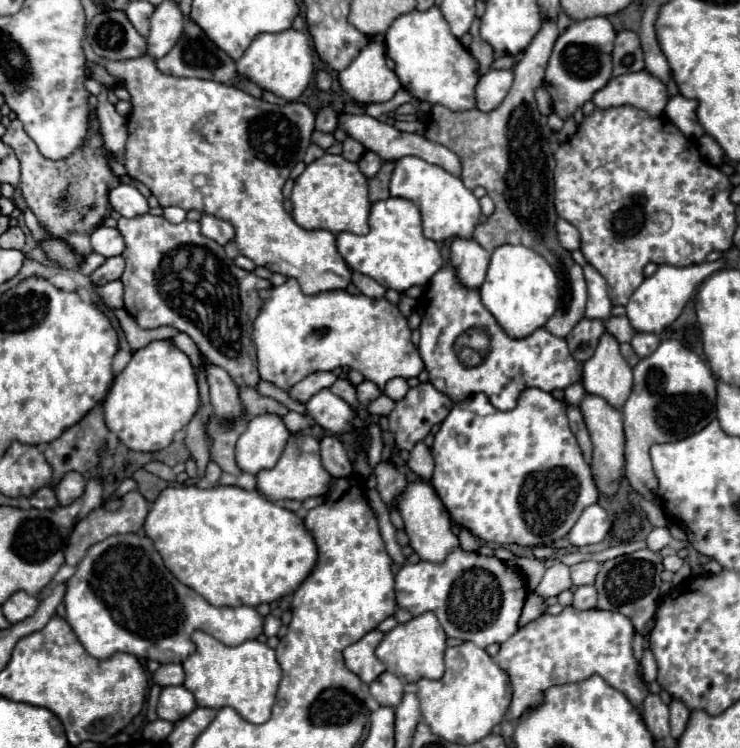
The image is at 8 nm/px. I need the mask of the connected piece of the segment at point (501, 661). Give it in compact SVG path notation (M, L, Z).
M566 606L558 616L542 614L538 620L520 628L500 646L498 652L498 666L508 674L514 692L506 720L516 722L526 708L540 704L544 690L550 686L580 682L592 674L602 676L610 686L624 692L634 706L642 706L648 688L638 676L638 662L632 654L632 638L634 626L624 614L606 610L582 612L574 606Z

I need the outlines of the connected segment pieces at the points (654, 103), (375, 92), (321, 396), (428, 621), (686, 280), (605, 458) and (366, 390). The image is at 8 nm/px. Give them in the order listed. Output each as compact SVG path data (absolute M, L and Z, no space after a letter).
M640 70L638 74L622 74L622 78L612 78L598 94L594 94L594 104L598 108L630 104L646 110L652 116L660 116L666 108L666 102L666 84L646 70Z
M374 40L338 74L338 78L346 94L358 104L388 102L402 86L396 72L386 66L384 44Z
M328 388L320 390L306 402L306 412L328 432L346 434L354 432L354 412L352 408L332 394Z
M426 612L418 618L412 618L406 624L398 624L390 630L384 640L376 648L376 656L382 660L388 672L398 676L404 684L418 682L420 678L438 680L444 674L444 650L446 650L446 634L432 612Z
M720 260L710 262L710 264L694 264L694 266L686 266L686 268L660 264L658 270L634 290L634 294L630 296L630 300L626 304L626 316L628 316L630 324L634 326L634 330L660 334L664 328L668 328L680 316L686 302L694 296L698 284L704 278L708 278L710 274L714 274L720 266L722 266Z
M586 394L580 402L580 410L586 422L586 428L590 432L592 444L594 444L594 458L592 458L592 474L594 482L604 496L614 496L618 492L622 472L624 472L624 428L622 428L622 412L614 410L604 398L598 398L594 394Z
M364 380L362 384L358 384L356 392L358 392L358 400L362 406L368 406L368 402L372 402L374 398L378 398L382 394L378 390L378 386L374 386L374 382L370 382L370 380Z

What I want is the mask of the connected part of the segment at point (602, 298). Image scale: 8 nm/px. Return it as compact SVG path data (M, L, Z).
M584 266L584 276L586 276L586 284L588 284L588 304L586 304L586 318L594 320L608 320L612 314L612 302L608 296L608 284L606 280L598 274L598 270L594 270L592 266Z

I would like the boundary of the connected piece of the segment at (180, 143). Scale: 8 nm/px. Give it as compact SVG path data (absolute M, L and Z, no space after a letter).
M82 38L82 48L84 48L84 56L90 60L90 62L98 62L102 66L108 68L108 72L112 76L116 76L118 84L122 88L126 88L132 96L132 114L128 116L128 140L126 140L126 154L124 154L124 166L130 174L130 178L142 182L146 188L150 188L150 192L158 198L160 206L166 208L166 206L180 206L184 208L186 212L188 210L200 210L204 214L212 214L212 216L218 216L222 220L228 220L234 230L236 230L236 244L240 248L240 254L254 260L256 266L266 266L268 270L272 272L278 272L286 278L296 278L298 284L302 286L302 292L304 294L318 294L318 292L326 292L326 290L340 290L340 288L346 288L350 284L350 268L346 266L344 258L338 254L336 250L336 236L328 230L306 230L302 226L298 226L292 216L284 210L284 204L282 204L282 186L284 182L288 180L290 176L290 170L304 158L306 154L306 148L310 144L310 136L314 132L314 114L312 110L302 104L302 102L288 102L284 106L280 104L268 104L260 98L254 98L250 94L246 94L244 90L236 88L236 86L226 86L226 84L220 84L220 82L214 82L214 80L200 80L200 78L178 78L178 76L168 76L168 74L162 74L154 60L150 56L140 56L140 58L132 58L132 60L124 60L124 62L110 62L106 58L98 58L90 44L86 42L86 38Z

